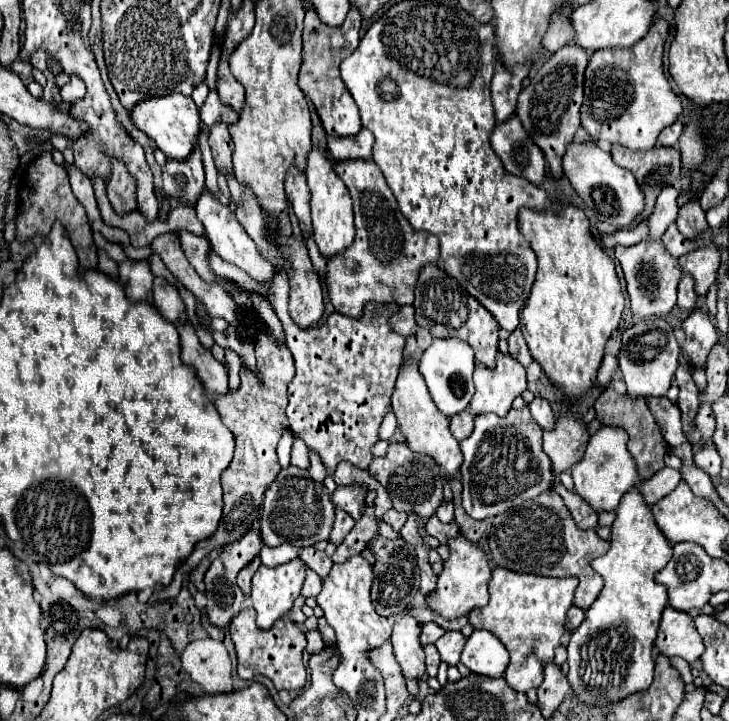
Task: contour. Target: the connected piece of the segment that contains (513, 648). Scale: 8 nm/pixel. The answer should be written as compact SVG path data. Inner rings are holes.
M493 569L493 577L489 581L489 593L491 599L485 607L473 609L469 613L469 623L475 629L487 629L491 631L509 651L511 661L505 671L505 681L509 683L511 689L515 691L529 691L531 687L539 687L543 681L543 665L545 661L555 657L555 649L561 645L563 635L567 635L567 611L573 605L573 593L577 587L575 577L565 577L565 579L551 579L551 577L539 577L539 575L525 575L525 573L511 573L507 569Z

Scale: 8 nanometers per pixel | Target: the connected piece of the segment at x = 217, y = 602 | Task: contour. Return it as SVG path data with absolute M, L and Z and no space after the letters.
M259 531L245 533L243 539L231 543L231 545L227 545L227 547L223 547L223 555L217 557L217 559L211 563L209 571L205 573L205 585L207 585L207 607L205 607L205 611L207 611L207 619L209 619L215 627L225 629L225 627L231 623L231 619L233 619L239 611L243 611L243 601L245 601L247 597L245 597L245 593L239 589L235 577L237 577L237 573L261 551L261 547L263 547L263 541L261 541L261 537L259 537Z

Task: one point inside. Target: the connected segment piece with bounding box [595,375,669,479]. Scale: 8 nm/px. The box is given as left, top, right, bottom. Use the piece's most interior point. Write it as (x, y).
(614, 408)

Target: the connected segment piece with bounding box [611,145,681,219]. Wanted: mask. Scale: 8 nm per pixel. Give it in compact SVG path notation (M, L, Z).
M621 145L611 147L613 161L627 167L645 195L643 219L651 215L655 199L665 185L671 185L681 175L681 153L675 147L653 147L649 151L631 151Z

